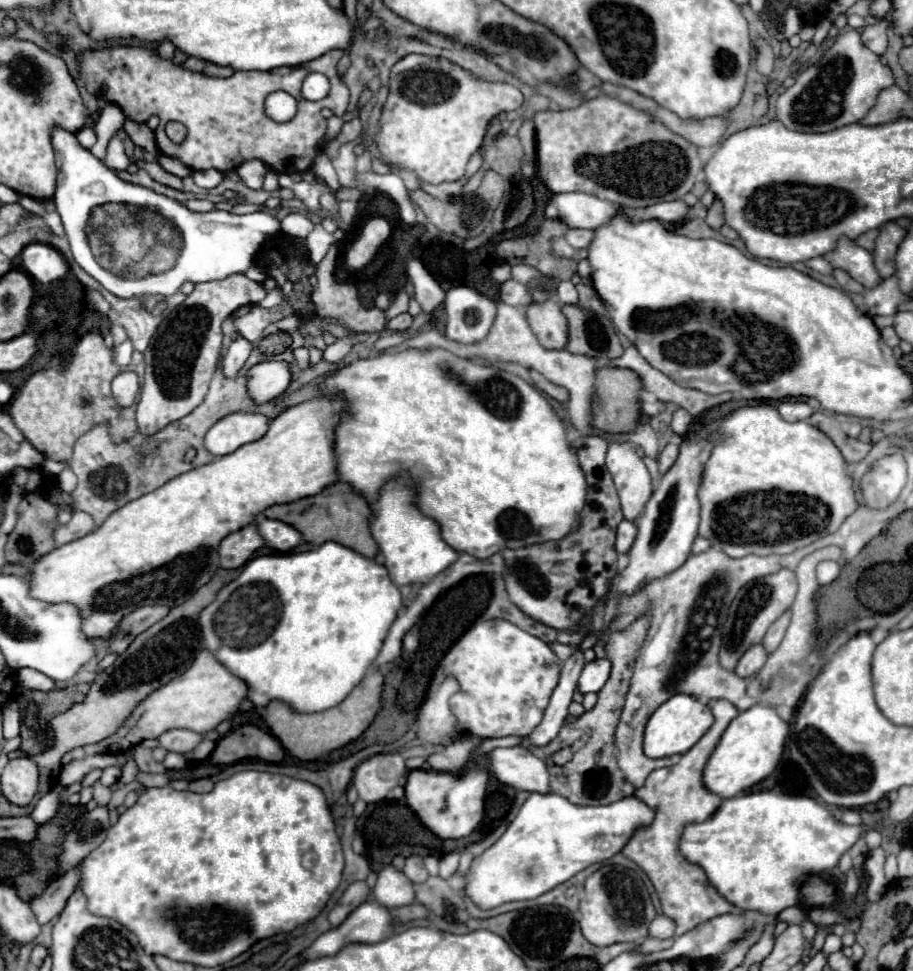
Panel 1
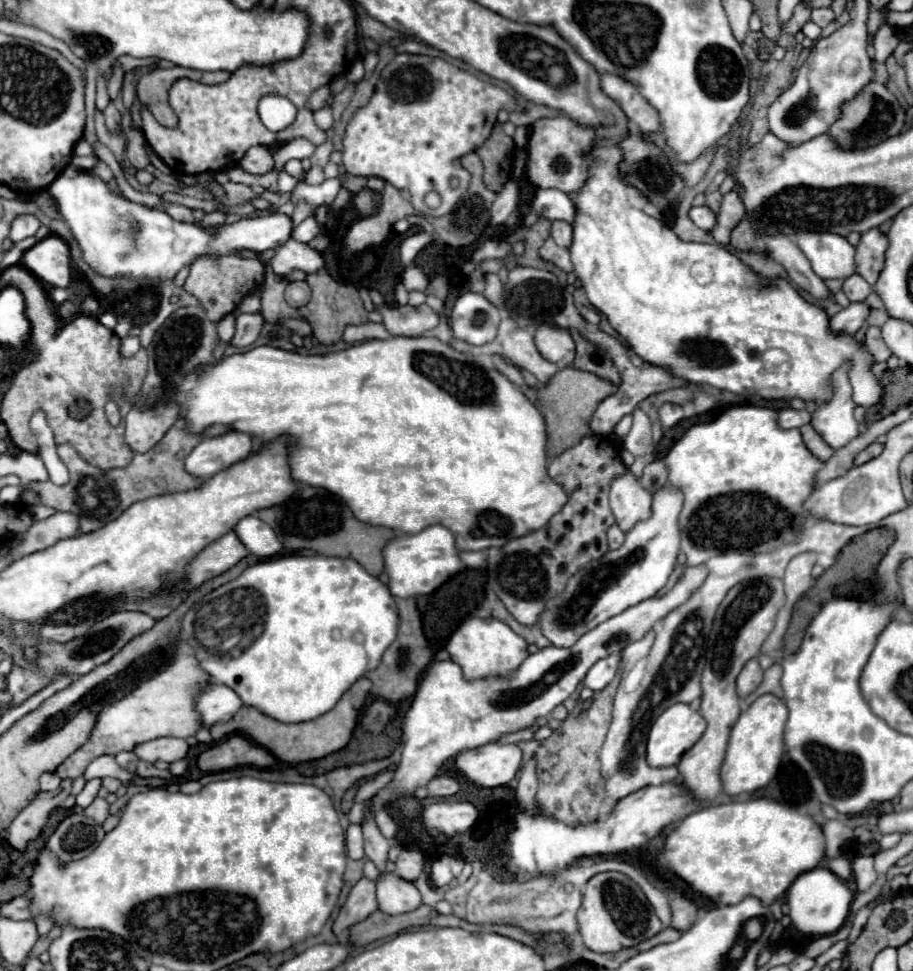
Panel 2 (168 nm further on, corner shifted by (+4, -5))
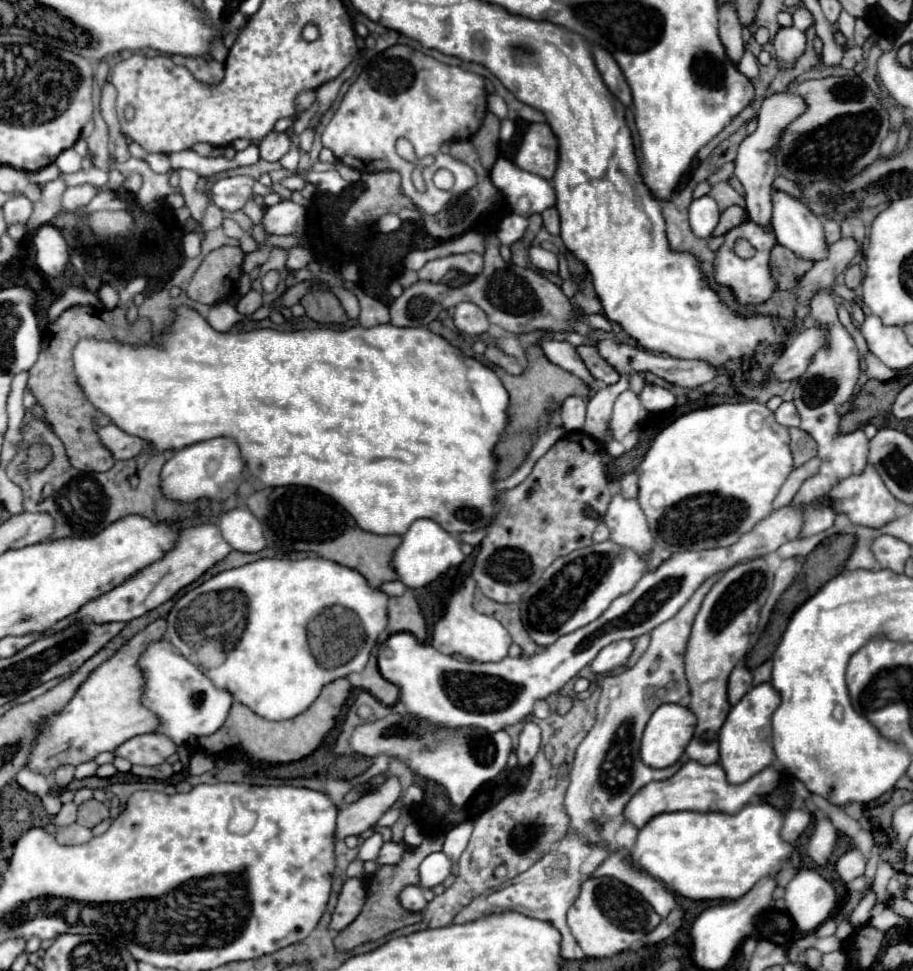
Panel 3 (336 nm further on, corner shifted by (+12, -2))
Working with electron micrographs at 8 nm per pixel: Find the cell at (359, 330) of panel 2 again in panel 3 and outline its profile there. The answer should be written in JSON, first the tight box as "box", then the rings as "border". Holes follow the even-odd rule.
{"box":[355,290,389,328],"border":[[[355,290],[359,302],[361,302],[361,316],[359,316],[359,326],[363,328],[373,328],[377,324],[387,324],[389,322],[389,308],[381,304],[379,300]]]}

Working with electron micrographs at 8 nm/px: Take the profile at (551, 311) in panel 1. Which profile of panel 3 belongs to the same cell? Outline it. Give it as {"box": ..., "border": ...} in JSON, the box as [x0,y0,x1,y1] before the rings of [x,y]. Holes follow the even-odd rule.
{"box":[539,340,593,386],"border":[[[539,340],[539,346],[543,350],[543,354],[557,366],[561,366],[563,370],[579,376],[587,386],[593,384],[593,376],[589,374],[589,370],[585,368],[585,364],[581,362],[581,358],[577,356],[575,346],[571,346],[569,342],[561,342],[561,340]]]}

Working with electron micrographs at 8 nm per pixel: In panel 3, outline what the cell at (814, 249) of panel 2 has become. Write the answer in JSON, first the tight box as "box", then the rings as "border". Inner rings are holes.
{"box":[773,192,829,262],"border":[[[773,192],[773,232],[777,236],[777,242],[789,250],[795,252],[801,260],[819,262],[827,256],[829,244],[823,232],[823,220],[813,216],[807,206],[803,206],[797,198],[785,194],[785,192]]]}

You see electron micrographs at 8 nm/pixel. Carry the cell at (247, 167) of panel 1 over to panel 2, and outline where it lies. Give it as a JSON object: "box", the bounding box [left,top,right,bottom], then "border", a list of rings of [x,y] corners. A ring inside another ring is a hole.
{"box":[239,145,273,175],"border":[[[255,145],[245,153],[245,157],[239,161],[239,165],[249,173],[263,175],[273,169],[273,153],[265,145]]]}

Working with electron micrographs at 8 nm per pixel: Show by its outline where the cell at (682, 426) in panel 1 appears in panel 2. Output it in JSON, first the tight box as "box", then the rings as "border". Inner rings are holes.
{"box":[659,403,683,429],"border":[[[663,403],[659,407],[659,421],[665,429],[673,427],[675,423],[679,423],[683,419],[683,407],[675,405],[675,403]]]}

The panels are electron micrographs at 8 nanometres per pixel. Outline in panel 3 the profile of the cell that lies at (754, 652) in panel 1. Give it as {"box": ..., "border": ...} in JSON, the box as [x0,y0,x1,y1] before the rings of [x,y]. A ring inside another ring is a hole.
{"box":[729,666,753,706],"border":[[[737,666],[733,672],[731,672],[731,676],[729,676],[729,702],[735,706],[743,696],[745,696],[745,692],[751,688],[751,680],[753,680],[753,676],[751,676],[751,672],[749,672],[749,668],[747,666]]]}

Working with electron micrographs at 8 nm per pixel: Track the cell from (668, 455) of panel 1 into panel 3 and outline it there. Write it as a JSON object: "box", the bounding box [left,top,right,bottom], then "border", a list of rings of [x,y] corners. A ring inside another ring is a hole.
{"box":[621,472,637,498],"border":[[[637,472],[625,474],[625,476],[621,478],[621,492],[623,492],[627,498],[635,498],[635,496],[637,496]]]}

